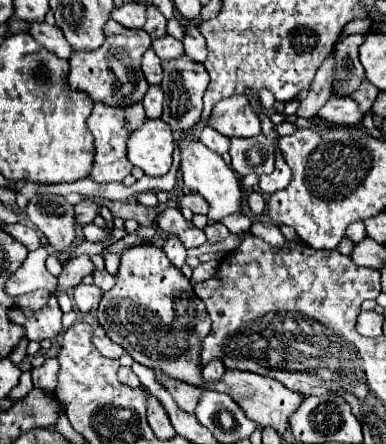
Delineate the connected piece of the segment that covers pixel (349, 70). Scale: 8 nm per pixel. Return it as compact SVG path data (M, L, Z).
M349 34L335 46L337 78L333 82L333 90L339 94L353 92L363 78L363 66L359 62L359 46L363 44L363 38L363 34Z

